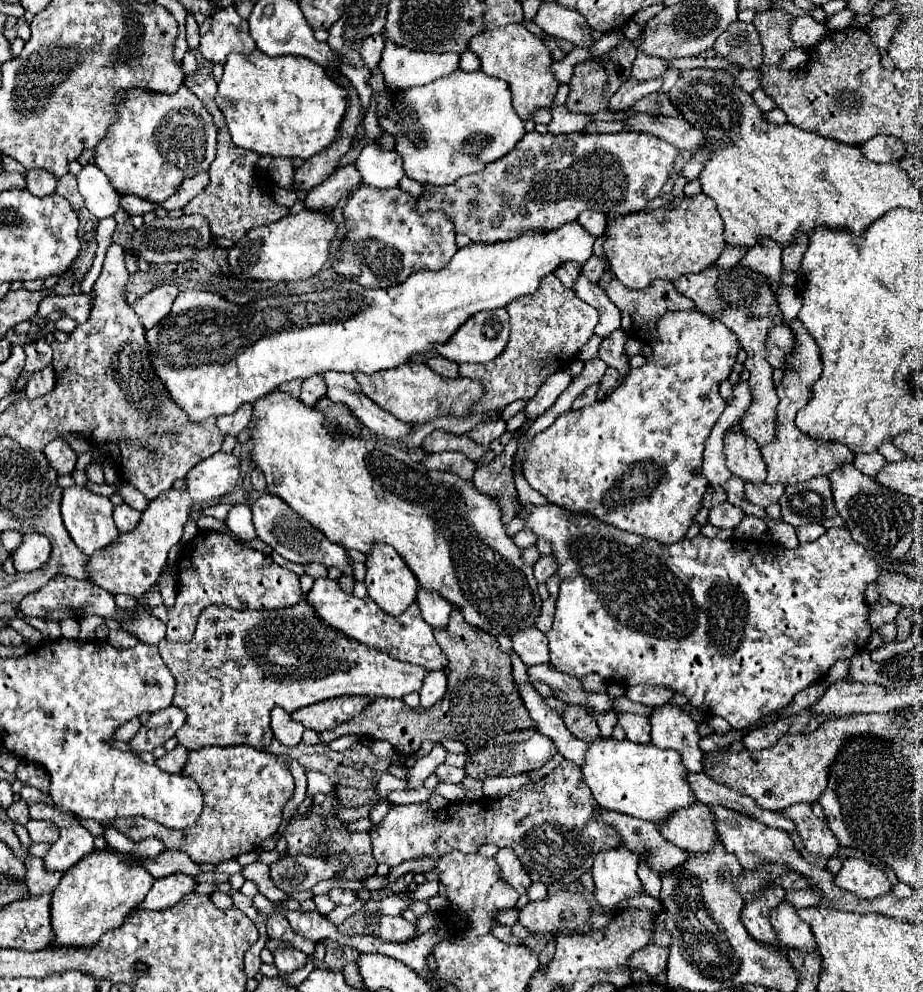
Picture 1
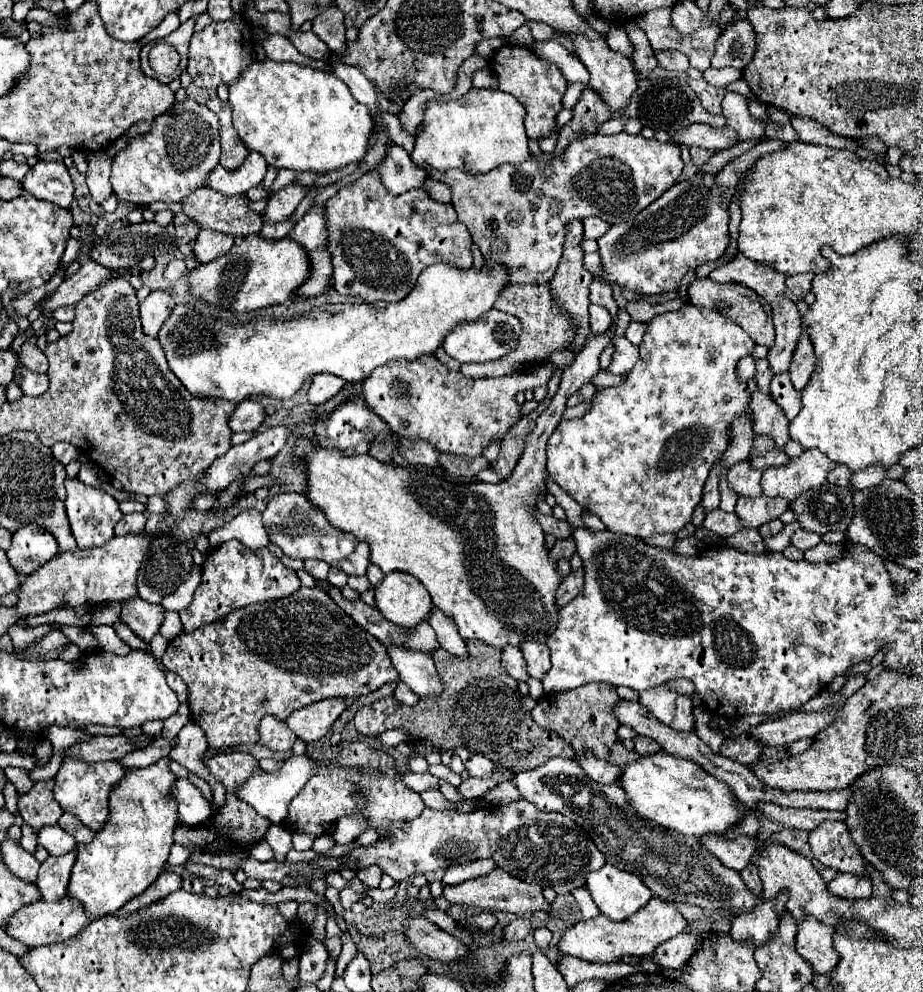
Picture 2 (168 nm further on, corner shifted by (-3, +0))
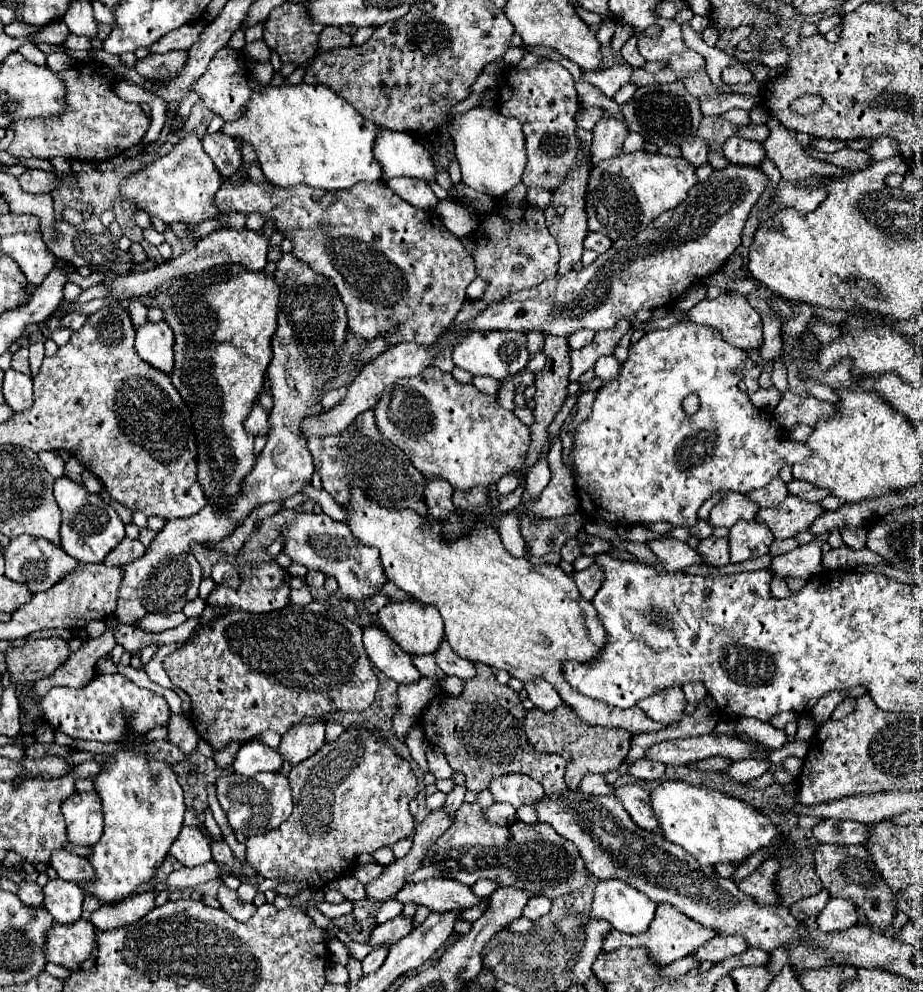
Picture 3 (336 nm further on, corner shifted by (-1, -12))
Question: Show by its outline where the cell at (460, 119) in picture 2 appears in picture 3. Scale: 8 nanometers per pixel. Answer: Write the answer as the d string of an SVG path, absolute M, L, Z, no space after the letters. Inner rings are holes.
M474 108L466 114L458 114L452 124L452 142L454 154L460 162L462 182L476 192L484 192L488 196L504 196L512 190L520 180L526 166L526 148L524 134L518 118L508 118L500 114L496 108Z

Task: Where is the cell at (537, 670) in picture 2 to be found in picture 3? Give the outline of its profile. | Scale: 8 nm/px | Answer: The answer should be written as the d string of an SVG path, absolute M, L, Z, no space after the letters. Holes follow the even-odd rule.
M534 678L534 680L526 682L524 688L526 688L532 704L542 708L542 710L556 710L562 704L562 698L560 698L558 690L542 678Z

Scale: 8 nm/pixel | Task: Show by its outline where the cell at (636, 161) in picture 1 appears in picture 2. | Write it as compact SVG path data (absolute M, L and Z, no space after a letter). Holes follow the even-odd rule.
M626 132L612 136L588 136L576 140L568 146L562 158L540 154L538 158L528 158L520 166L502 164L488 174L468 174L464 170L428 170L428 176L444 182L452 190L452 206L460 222L470 230L474 244L482 252L488 264L498 264L508 268L508 282L512 284L544 284L554 278L556 266L562 256L562 244L566 236L566 224L576 218L598 216L608 224L620 224L632 220L638 212L660 198L670 186L676 184L682 174L684 162L680 158L680 148L676 144L666 144L658 140L648 140L642 134L632 136Z

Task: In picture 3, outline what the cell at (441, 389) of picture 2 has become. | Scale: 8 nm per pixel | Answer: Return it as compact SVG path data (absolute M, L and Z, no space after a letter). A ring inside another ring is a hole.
M436 366L388 386L374 406L374 418L382 436L396 444L424 476L442 476L460 490L488 486L504 474L516 474L530 444L526 424L502 408L498 396L454 382L452 374Z

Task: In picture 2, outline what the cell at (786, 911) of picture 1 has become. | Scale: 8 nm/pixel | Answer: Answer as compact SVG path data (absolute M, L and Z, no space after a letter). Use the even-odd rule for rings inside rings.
M806 918L798 924L796 950L812 964L816 974L830 976L840 960L838 952L834 950L832 936L834 930L830 926L816 922L816 918Z

